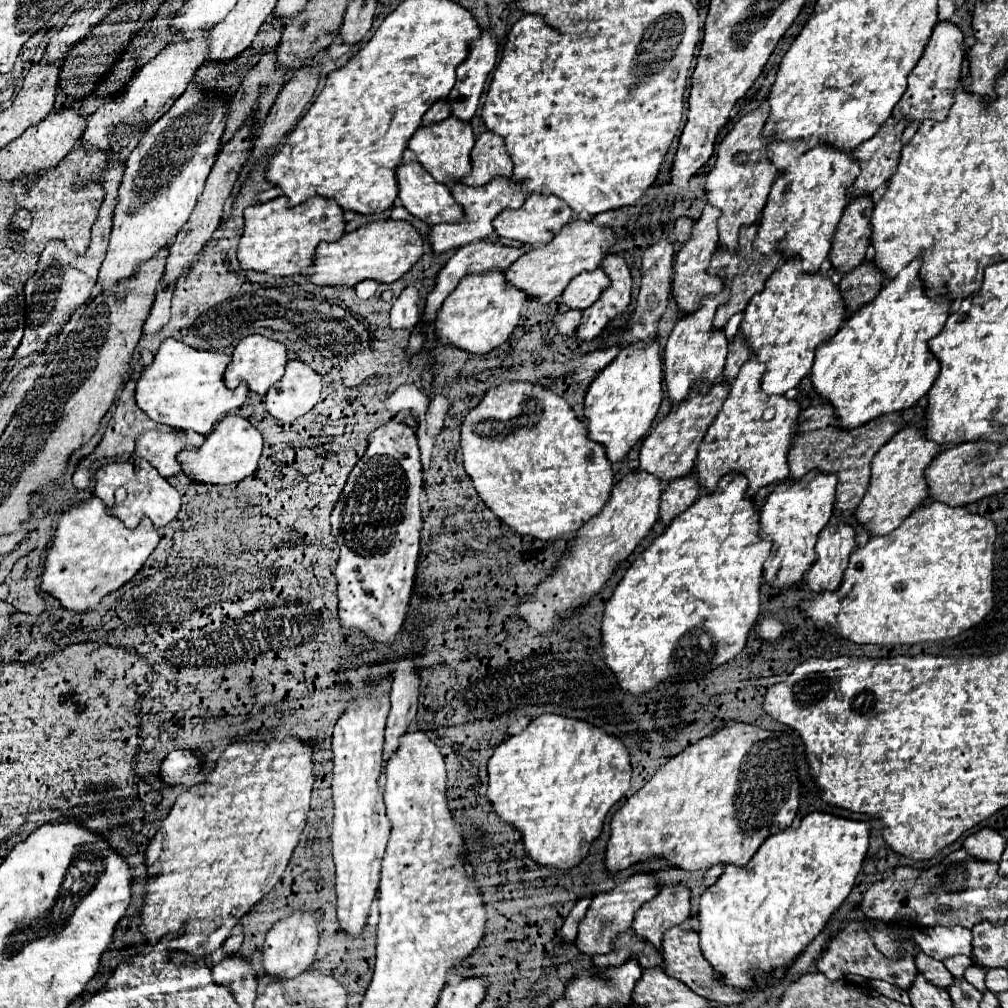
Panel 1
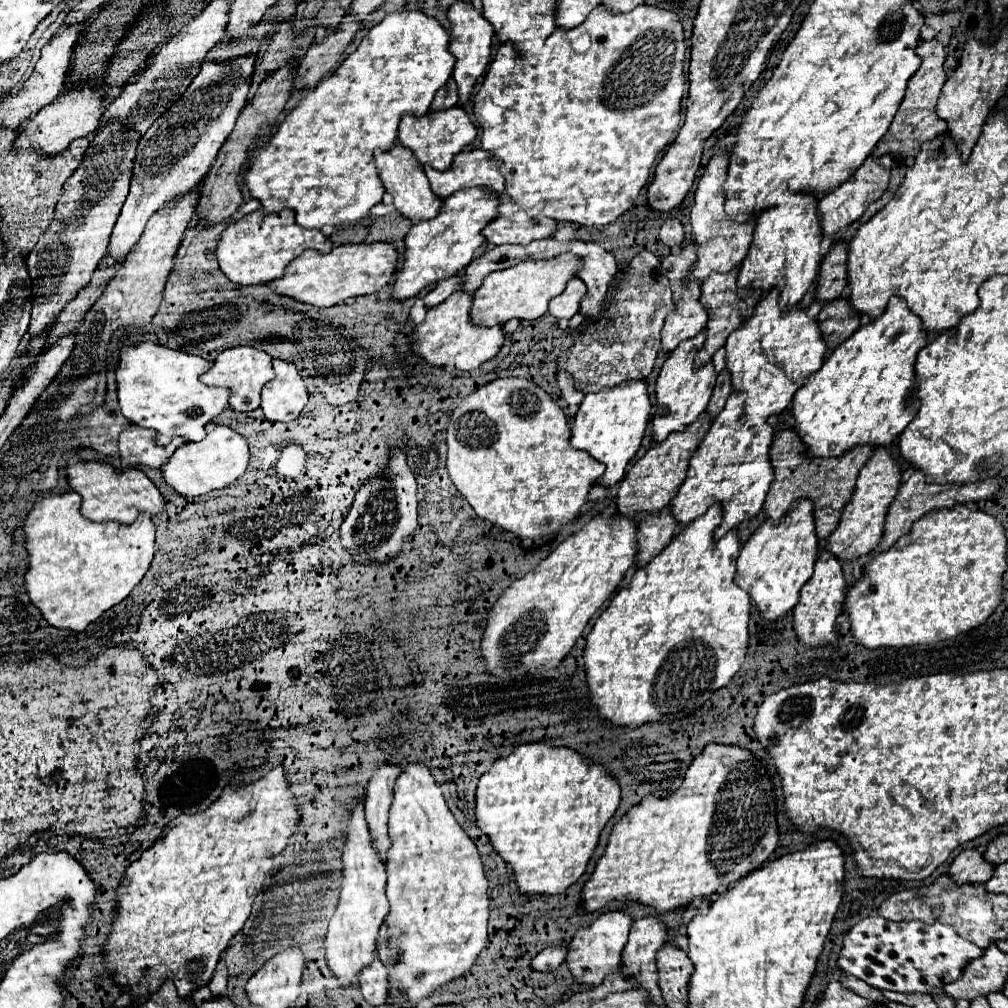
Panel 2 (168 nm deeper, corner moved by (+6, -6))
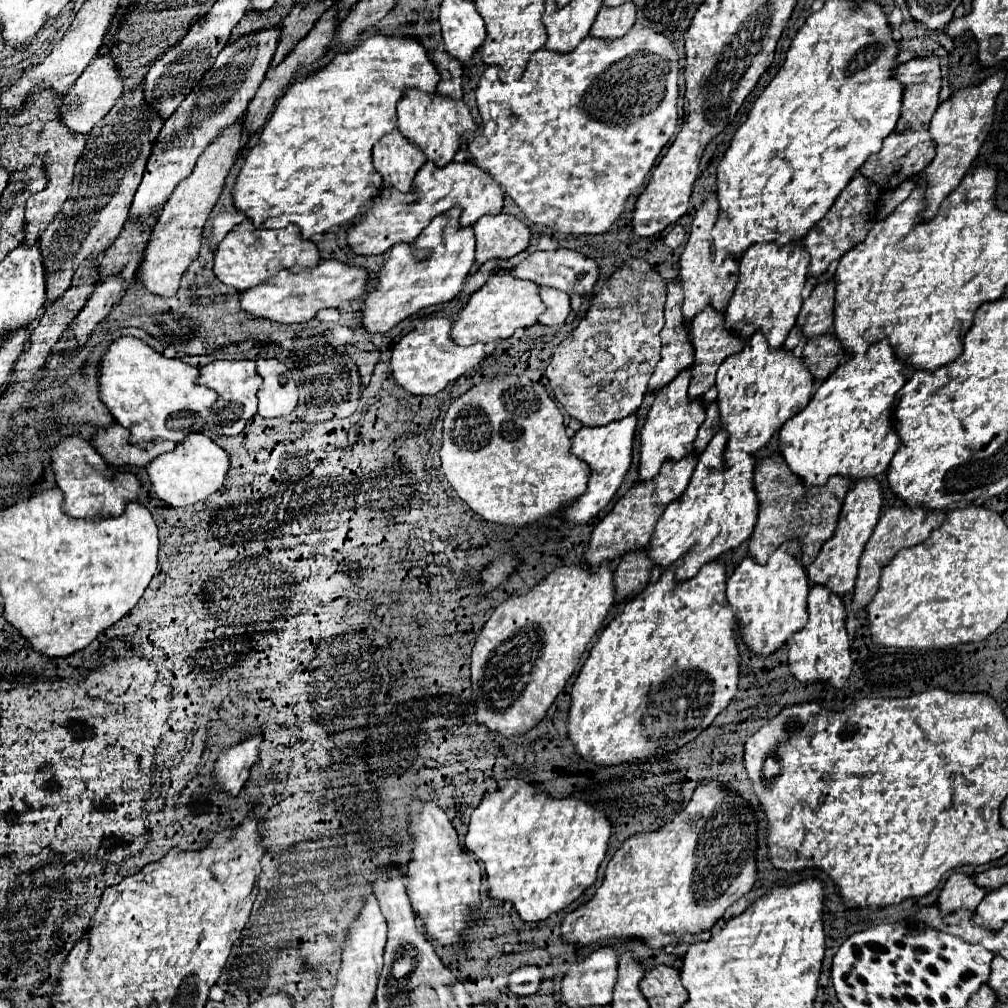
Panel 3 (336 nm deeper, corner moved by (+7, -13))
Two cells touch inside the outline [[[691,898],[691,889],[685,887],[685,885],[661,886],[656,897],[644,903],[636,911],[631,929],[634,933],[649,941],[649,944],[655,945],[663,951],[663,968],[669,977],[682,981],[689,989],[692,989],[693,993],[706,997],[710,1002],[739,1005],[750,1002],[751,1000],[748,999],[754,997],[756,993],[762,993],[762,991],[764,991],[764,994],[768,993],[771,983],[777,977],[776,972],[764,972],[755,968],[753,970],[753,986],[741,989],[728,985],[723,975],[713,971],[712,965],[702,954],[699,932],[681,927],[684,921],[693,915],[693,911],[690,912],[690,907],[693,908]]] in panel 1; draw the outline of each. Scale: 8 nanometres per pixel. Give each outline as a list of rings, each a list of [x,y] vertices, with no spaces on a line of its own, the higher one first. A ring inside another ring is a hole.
[[[685,885],[661,886],[656,897],[636,911],[631,929],[661,949],[665,931],[682,926],[693,915],[691,898],[691,889]]]
[[[681,926],[672,927],[665,931],[661,944],[663,951],[663,968],[668,973],[669,977],[674,977],[677,981],[685,983],[693,993],[698,993],[702,997],[706,997],[710,1002],[722,1003],[724,1005],[739,1005],[748,1003],[750,997],[754,997],[756,993],[768,993],[769,987],[774,978],[777,977],[776,972],[764,972],[761,969],[753,970],[753,986],[748,986],[747,989],[741,989],[728,985],[723,975],[713,971],[712,965],[707,961],[702,954],[700,948],[700,935],[698,931],[685,929]]]

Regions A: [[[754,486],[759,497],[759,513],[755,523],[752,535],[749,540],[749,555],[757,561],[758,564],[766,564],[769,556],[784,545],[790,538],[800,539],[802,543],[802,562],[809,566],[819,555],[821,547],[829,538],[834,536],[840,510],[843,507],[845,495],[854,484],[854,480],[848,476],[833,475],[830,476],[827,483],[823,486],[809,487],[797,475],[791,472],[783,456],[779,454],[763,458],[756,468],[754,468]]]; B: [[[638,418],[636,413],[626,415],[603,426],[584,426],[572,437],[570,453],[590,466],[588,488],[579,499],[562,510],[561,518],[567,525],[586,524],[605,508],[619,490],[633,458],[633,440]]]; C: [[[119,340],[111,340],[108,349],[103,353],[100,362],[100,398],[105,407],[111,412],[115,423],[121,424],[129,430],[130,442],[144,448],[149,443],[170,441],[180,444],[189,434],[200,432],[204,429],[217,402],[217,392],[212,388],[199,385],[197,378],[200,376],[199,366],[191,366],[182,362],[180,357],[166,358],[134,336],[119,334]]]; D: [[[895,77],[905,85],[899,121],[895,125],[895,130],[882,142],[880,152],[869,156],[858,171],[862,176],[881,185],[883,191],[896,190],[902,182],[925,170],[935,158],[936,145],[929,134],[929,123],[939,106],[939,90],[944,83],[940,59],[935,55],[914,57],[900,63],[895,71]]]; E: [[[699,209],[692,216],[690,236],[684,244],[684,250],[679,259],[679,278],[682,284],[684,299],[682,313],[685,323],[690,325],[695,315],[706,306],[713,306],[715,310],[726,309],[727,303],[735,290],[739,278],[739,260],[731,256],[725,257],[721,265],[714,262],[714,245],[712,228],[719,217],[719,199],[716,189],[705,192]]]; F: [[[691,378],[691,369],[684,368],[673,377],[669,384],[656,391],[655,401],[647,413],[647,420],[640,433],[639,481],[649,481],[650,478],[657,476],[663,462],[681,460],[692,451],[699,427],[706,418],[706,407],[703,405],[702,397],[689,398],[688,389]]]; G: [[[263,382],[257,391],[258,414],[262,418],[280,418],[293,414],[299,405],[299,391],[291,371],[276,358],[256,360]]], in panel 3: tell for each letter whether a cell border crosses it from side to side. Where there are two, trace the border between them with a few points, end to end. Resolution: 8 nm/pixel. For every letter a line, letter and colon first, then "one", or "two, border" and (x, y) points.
A: one
B: one
C: one
D: one
E: one
F: one
G: one

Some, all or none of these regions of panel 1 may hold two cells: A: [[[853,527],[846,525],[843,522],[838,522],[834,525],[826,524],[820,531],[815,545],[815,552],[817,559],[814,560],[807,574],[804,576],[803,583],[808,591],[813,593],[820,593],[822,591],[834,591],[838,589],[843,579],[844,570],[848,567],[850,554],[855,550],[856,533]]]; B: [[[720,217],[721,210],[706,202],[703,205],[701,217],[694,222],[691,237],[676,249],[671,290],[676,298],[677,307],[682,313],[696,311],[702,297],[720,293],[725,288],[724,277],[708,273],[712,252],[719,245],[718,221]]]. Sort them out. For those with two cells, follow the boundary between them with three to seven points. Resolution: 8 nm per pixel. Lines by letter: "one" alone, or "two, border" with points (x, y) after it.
A: one
B: one

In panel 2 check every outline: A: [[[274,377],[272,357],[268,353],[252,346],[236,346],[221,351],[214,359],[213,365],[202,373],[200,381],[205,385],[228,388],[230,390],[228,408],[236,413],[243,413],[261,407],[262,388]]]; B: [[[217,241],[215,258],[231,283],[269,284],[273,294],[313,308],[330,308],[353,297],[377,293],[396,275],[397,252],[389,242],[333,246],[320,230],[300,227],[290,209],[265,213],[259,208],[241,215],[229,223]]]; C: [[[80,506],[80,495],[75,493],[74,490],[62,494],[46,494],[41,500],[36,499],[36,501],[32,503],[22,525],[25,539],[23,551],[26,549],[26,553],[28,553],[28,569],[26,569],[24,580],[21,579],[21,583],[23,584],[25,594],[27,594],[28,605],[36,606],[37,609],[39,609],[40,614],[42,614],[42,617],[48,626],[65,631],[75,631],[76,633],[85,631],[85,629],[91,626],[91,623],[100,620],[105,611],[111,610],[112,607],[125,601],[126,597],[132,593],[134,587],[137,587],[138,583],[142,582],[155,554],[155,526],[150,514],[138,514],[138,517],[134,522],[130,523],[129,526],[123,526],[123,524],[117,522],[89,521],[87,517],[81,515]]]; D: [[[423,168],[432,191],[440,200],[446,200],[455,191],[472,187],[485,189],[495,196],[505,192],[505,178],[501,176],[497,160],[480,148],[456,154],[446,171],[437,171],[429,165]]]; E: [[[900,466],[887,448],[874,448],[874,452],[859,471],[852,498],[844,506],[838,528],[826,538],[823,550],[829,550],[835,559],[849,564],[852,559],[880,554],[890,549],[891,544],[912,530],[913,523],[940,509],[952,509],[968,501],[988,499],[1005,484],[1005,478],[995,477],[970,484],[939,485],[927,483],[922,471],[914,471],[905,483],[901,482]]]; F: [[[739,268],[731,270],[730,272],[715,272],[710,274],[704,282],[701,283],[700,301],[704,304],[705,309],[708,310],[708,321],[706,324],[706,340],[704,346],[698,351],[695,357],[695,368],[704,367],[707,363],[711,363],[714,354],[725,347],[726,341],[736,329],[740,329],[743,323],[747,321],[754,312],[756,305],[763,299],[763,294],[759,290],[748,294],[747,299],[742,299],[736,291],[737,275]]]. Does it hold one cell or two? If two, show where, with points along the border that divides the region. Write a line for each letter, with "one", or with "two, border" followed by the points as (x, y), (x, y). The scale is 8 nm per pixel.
A: one
B: two, border (333, 246), (328, 252), (324, 253), (307, 248), (285, 267), (280, 278), (268, 283)
C: one
D: one
E: two, border (900, 483), (884, 517), (881, 538), (869, 555)
F: one

